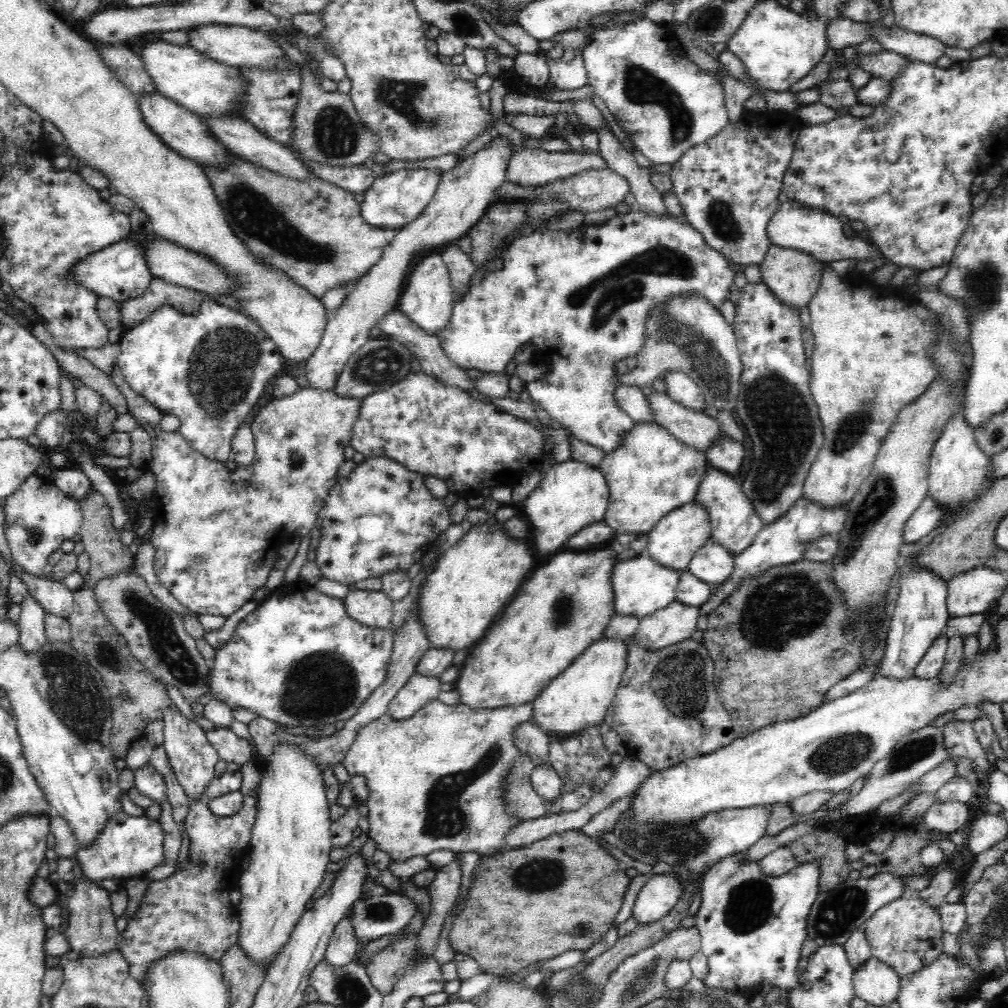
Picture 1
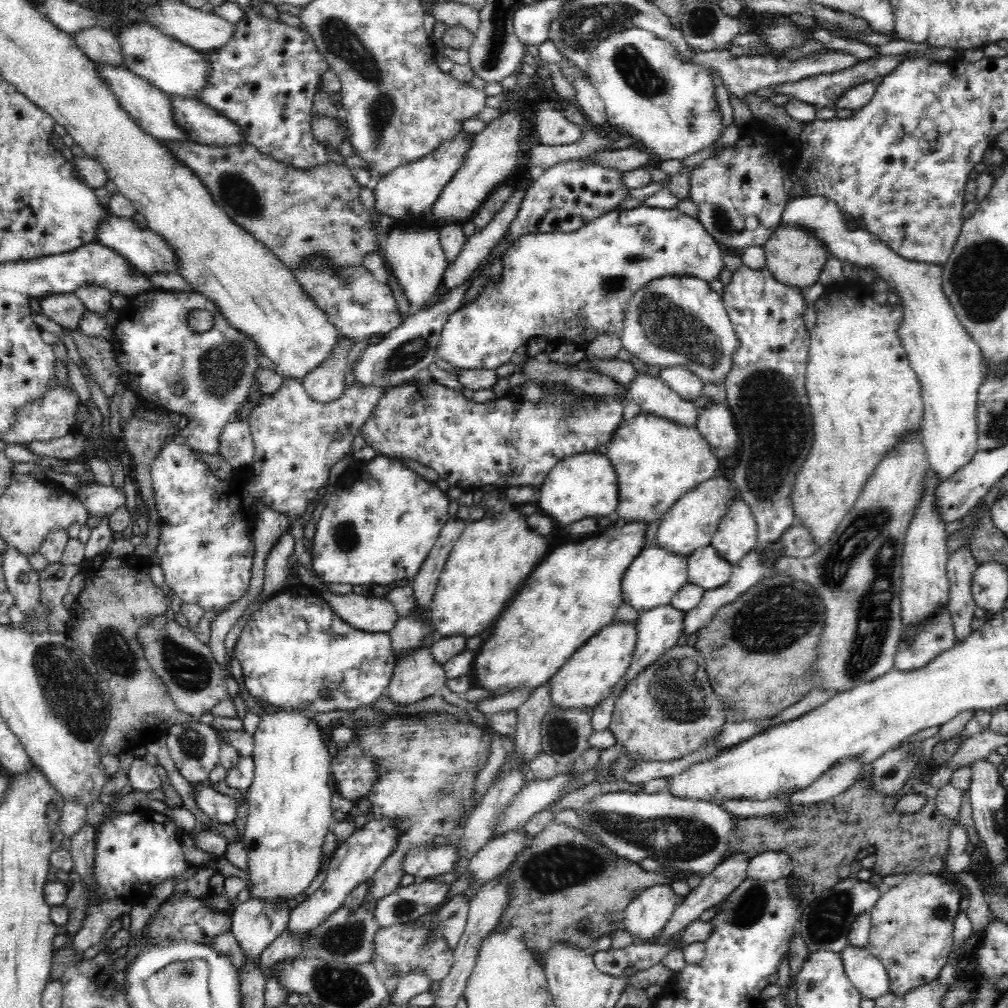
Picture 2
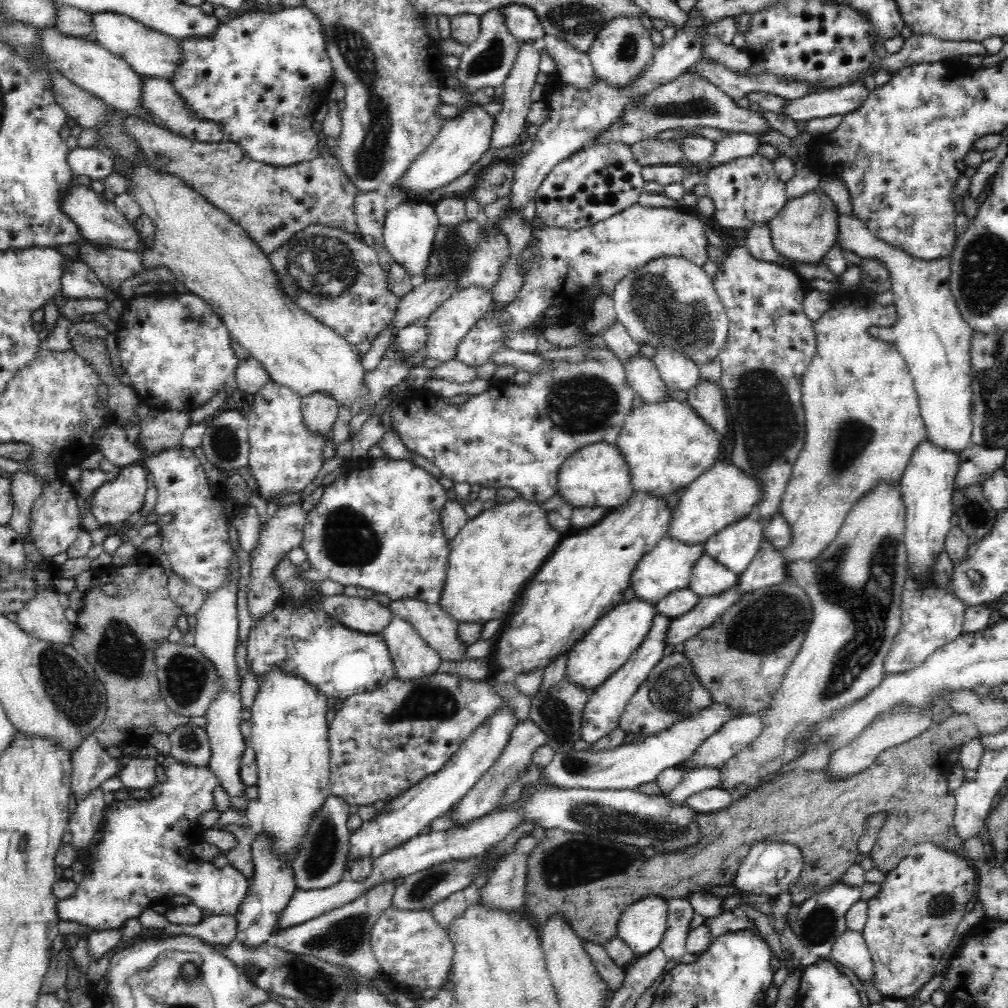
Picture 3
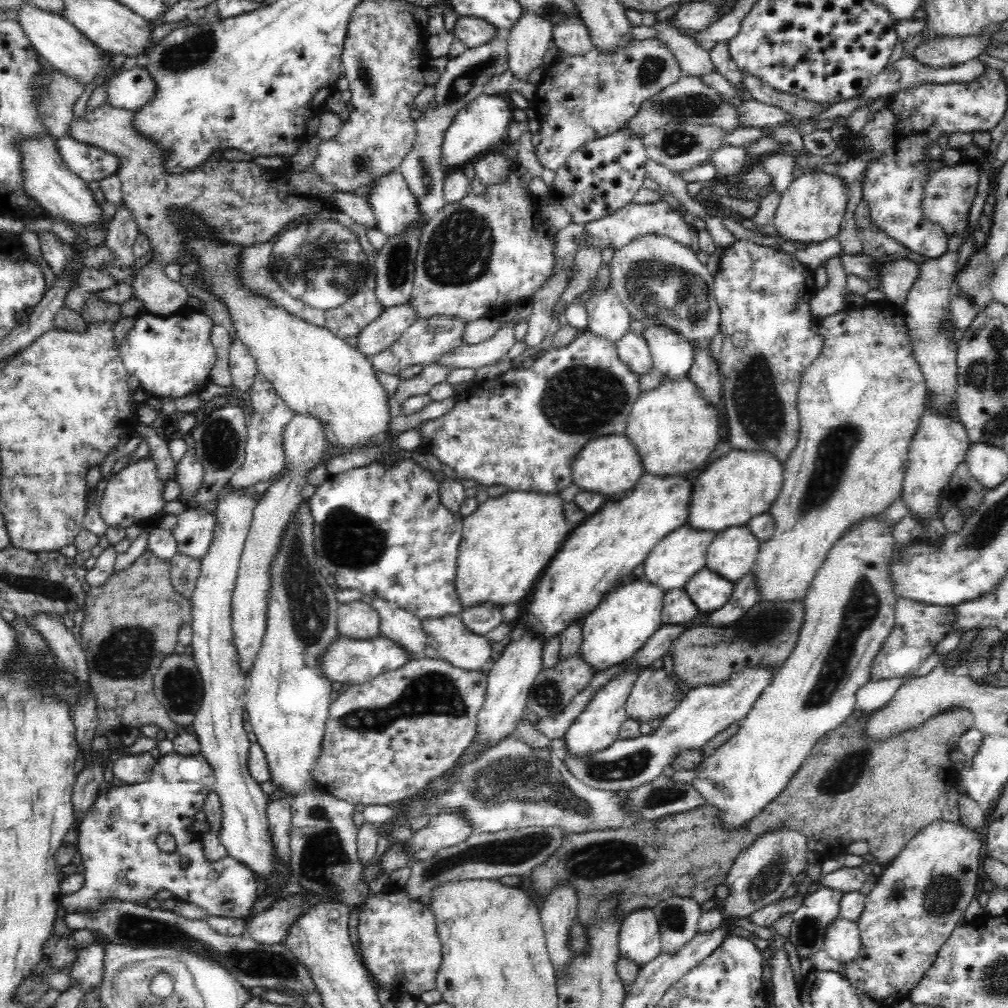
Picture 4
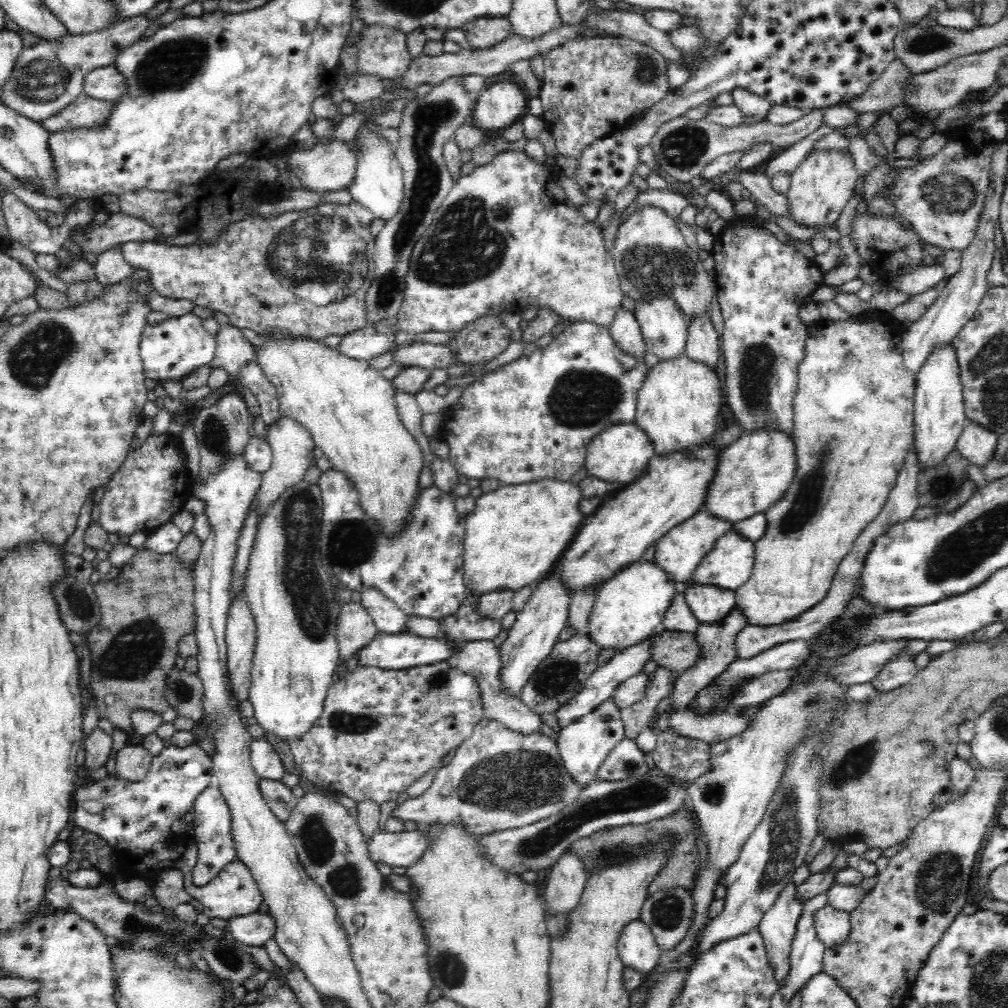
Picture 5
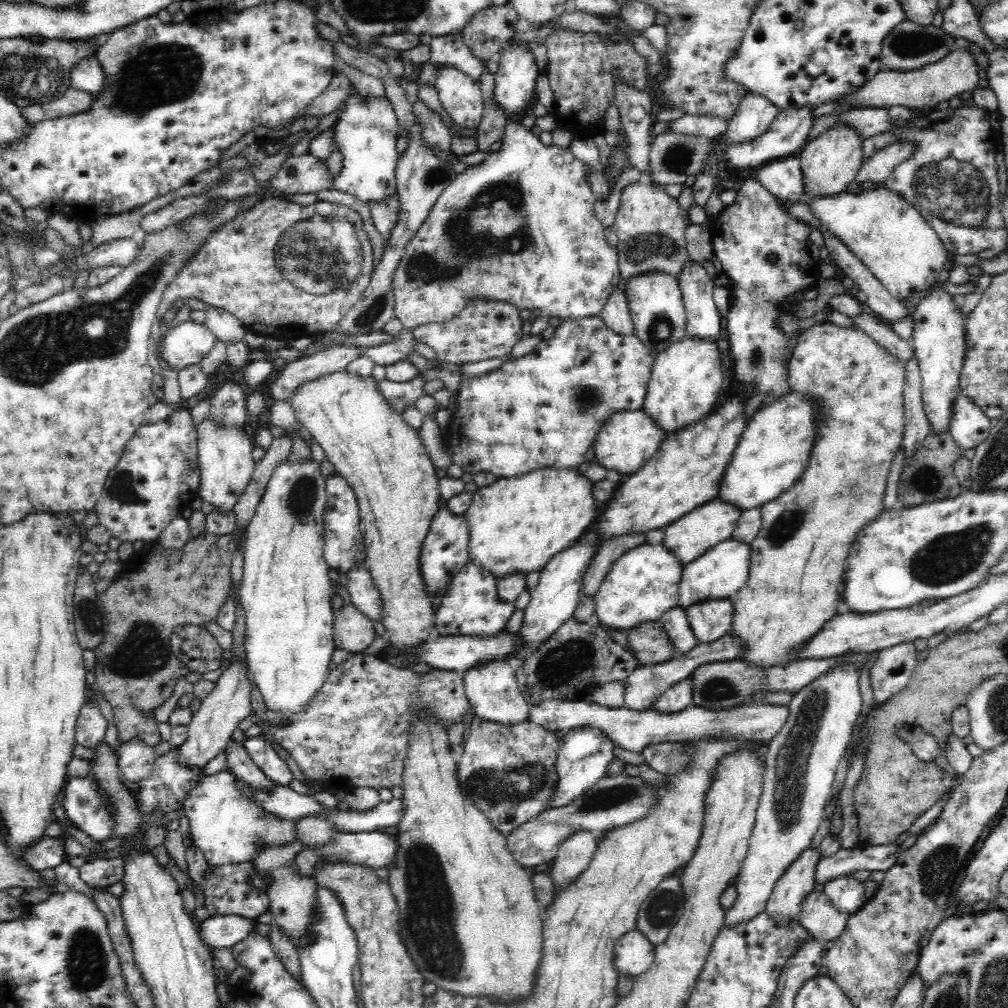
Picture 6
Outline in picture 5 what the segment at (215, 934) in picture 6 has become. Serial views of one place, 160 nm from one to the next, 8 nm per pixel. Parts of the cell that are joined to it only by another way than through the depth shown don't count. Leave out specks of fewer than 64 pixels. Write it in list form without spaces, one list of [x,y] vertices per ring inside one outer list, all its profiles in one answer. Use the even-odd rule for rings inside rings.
[[[253,912],[247,916],[228,919],[228,930],[233,939],[248,947],[264,947],[268,940],[275,938],[276,919],[272,914]]]

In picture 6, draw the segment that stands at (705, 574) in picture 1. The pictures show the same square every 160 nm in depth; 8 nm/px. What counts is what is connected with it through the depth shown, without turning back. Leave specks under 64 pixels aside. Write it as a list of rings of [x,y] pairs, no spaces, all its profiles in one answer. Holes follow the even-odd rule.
[[[730,598],[704,600],[685,611],[698,643],[711,643],[731,632],[734,607]]]

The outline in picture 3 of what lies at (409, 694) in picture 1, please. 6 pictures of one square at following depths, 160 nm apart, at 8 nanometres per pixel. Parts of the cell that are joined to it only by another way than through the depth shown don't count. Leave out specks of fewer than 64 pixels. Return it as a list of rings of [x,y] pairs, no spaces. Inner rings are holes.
[[[393,614],[391,623],[381,634],[388,645],[396,679],[412,681],[438,673],[442,658],[410,623]]]

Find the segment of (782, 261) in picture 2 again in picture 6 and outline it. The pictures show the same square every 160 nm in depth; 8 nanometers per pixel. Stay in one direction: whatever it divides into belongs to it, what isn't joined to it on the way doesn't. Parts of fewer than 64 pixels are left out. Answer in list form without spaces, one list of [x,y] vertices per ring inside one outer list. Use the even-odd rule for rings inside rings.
[[[838,122],[831,130],[807,142],[797,153],[802,169],[804,193],[813,199],[816,196],[846,192],[846,188],[855,181],[862,164],[862,141],[852,127]]]

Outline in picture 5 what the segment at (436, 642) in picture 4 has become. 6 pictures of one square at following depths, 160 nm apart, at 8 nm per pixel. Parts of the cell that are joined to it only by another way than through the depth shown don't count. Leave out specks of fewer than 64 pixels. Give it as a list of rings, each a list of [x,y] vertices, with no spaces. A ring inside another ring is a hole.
[[[450,640],[450,642],[452,649],[454,649],[450,659],[453,666],[462,672],[472,675],[476,679],[477,684],[479,684],[484,717],[498,720],[506,728],[524,735],[540,732],[543,726],[540,719],[541,716],[535,715],[535,712],[532,712],[531,708],[526,707],[520,698],[506,695],[503,692],[503,684],[499,684],[501,664],[499,648],[492,643],[492,640],[464,640],[464,642]]]

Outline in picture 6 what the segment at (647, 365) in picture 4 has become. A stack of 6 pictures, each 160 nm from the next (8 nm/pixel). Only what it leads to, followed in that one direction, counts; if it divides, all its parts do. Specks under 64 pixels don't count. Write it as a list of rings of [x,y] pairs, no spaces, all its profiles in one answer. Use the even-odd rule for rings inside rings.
[[[614,289],[609,294],[600,316],[612,331],[620,335],[636,335],[625,291]]]

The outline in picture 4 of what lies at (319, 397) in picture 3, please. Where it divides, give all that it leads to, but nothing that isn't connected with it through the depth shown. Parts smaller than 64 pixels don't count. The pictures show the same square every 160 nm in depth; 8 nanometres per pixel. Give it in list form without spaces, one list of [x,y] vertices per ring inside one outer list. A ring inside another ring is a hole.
[[[313,414],[294,415],[283,428],[283,434],[284,455],[288,464],[284,472],[280,473],[280,478],[270,483],[266,496],[254,508],[252,525],[241,554],[242,560],[239,562],[238,578],[232,595],[233,644],[239,656],[239,666],[244,672],[253,667],[254,659],[261,647],[261,640],[264,638],[268,596],[272,591],[271,564],[279,553],[287,524],[290,524],[294,514],[300,510],[300,505],[305,503],[300,495],[306,485],[304,476],[320,460],[328,442],[323,424]]]

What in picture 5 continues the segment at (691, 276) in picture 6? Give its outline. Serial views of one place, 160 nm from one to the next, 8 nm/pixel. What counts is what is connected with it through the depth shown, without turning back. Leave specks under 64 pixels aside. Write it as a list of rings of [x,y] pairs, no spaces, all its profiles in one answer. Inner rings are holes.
[[[702,315],[693,318],[688,325],[685,352],[692,360],[715,369],[720,358],[718,343],[721,337],[716,333],[710,317]]]

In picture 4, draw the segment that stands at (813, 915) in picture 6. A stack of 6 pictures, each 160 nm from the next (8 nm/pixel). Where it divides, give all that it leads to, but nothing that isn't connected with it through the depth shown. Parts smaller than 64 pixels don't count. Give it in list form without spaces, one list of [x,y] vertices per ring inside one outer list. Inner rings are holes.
[[[838,918],[826,931],[825,951],[832,960],[850,964],[860,954],[862,938],[856,922]]]

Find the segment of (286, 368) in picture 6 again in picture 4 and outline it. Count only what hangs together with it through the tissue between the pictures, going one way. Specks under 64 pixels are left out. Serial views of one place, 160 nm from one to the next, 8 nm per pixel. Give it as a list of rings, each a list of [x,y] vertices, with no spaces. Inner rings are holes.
[[[411,302],[387,308],[357,336],[357,350],[369,358],[392,346],[418,320]]]

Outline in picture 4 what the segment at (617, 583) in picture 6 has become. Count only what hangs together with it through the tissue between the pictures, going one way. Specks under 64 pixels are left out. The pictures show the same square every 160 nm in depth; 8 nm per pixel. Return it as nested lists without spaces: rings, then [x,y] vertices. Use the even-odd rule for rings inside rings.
[[[645,578],[630,580],[608,593],[600,604],[581,622],[582,642],[578,649],[580,659],[588,663],[594,675],[597,672],[624,664],[635,655],[646,641],[662,626],[662,600],[664,591]]]

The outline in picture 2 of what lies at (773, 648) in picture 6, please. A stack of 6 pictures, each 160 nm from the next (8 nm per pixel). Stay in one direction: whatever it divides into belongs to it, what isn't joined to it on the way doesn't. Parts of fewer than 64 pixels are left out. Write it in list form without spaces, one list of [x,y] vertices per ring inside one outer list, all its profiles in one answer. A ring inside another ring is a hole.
[[[864,280],[855,283],[842,281],[833,287],[822,287],[818,298],[811,303],[816,324],[809,335],[805,387],[812,411],[814,436],[812,450],[798,472],[791,496],[796,523],[807,528],[817,546],[821,547],[830,540],[844,516],[854,507],[864,484],[881,460],[900,444],[904,432],[918,430],[923,417],[923,400],[919,378],[897,334],[903,316],[900,304],[877,303],[872,297],[872,289]]]

